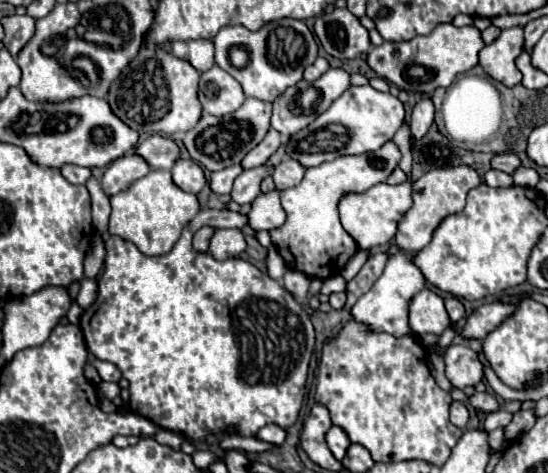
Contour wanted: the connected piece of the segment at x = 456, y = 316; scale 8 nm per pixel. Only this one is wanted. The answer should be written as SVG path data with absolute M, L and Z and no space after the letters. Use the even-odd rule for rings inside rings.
M447 297L445 299L445 309L447 309L451 321L459 321L465 315L465 309L463 309L463 305L457 297Z

